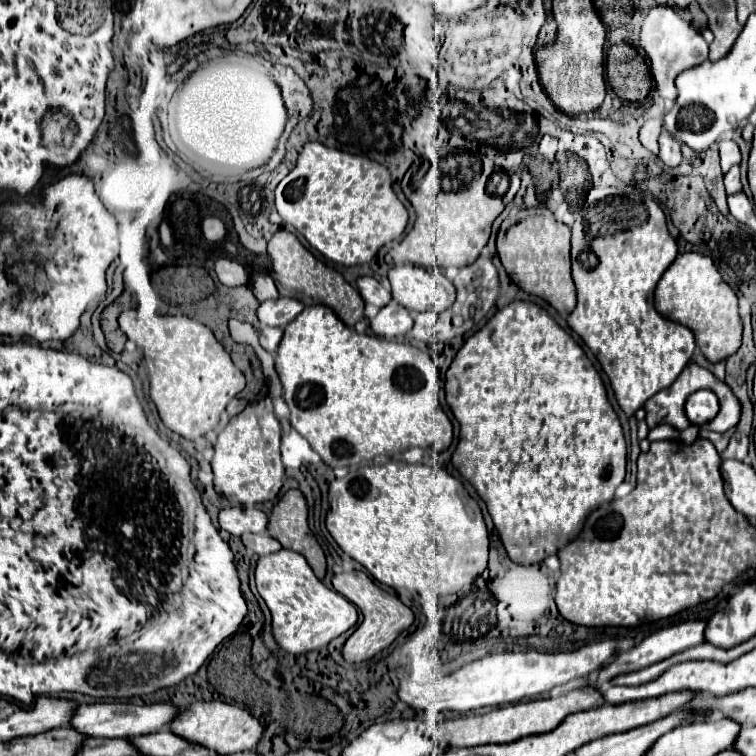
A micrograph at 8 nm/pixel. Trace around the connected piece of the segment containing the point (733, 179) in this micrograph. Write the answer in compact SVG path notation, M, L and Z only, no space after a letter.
M733 167L725 175L725 187L727 187L727 193L739 193L743 189L741 187L741 179L739 179L739 167Z

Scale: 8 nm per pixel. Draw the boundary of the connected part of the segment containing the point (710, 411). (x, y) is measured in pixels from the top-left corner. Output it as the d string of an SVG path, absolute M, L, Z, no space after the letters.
M695 391L693 395L689 395L685 403L687 419L693 425L709 423L711 419L715 419L717 411L719 411L719 401L711 391Z

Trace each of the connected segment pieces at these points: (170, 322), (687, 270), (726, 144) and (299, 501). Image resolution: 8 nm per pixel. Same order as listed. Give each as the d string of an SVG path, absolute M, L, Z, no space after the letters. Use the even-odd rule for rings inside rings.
M135 309L119 315L119 327L143 351L151 381L149 395L165 427L185 439L197 439L215 429L227 403L245 387L245 377L211 329L185 315L143 317Z
M681 253L671 267L663 273L655 289L655 309L685 327L695 335L695 343L701 353L711 361L723 361L741 347L741 317L735 291L721 279L721 273L713 265L711 257L701 253Z
M719 141L719 153L721 153L721 167L723 173L727 173L733 165L741 163L741 151L735 141Z
M287 491L273 507L269 517L269 535L277 539L285 549L301 553L311 565L313 573L323 581L325 577L325 553L311 535L307 525L307 503L301 491Z

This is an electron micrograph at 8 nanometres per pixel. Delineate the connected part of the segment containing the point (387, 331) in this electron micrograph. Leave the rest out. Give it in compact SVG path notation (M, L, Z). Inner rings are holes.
M397 301L387 303L379 313L371 319L371 329L375 335L385 339L399 339L413 327L413 317L405 307Z

